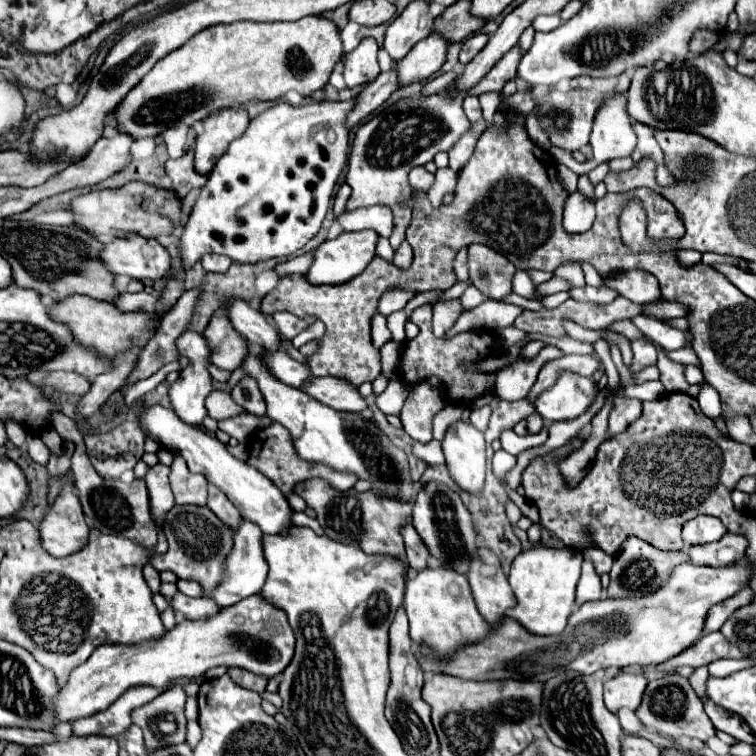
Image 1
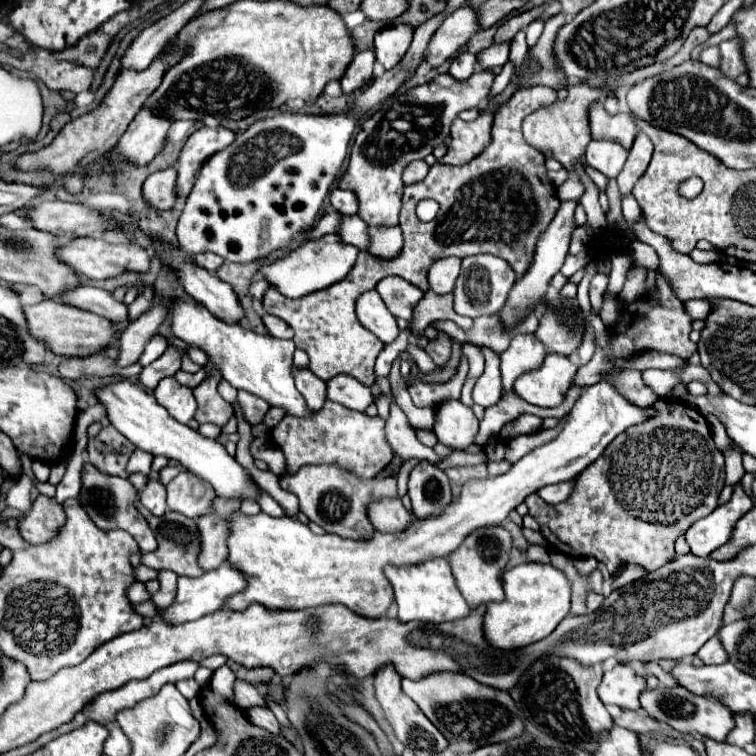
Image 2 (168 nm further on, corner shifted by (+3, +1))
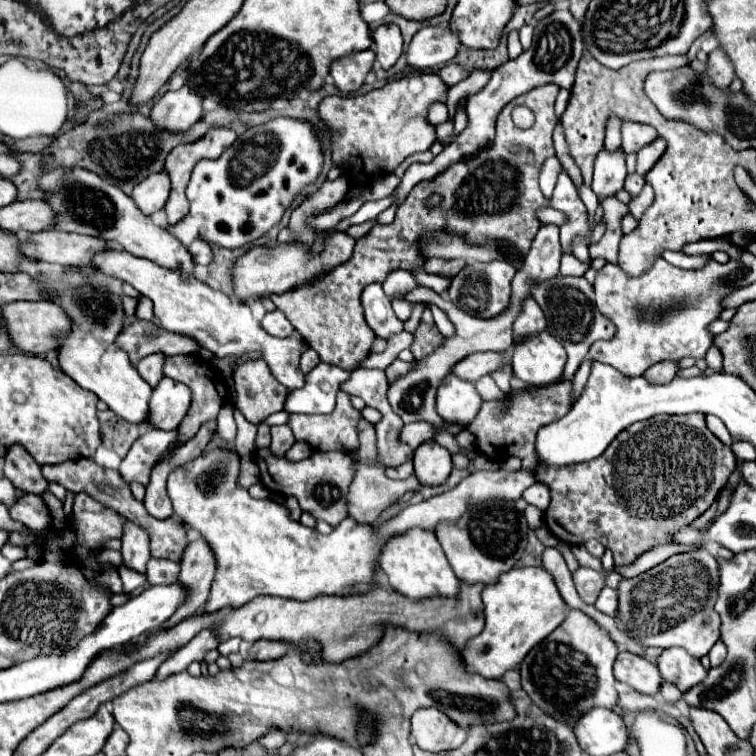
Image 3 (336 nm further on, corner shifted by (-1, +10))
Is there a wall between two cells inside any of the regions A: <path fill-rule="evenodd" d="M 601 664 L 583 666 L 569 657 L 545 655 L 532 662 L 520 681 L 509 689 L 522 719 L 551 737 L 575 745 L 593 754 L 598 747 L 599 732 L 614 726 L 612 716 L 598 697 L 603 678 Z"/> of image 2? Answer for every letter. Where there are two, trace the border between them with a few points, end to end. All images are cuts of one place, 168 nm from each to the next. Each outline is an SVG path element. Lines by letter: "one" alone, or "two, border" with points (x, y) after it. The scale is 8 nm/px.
A: one

